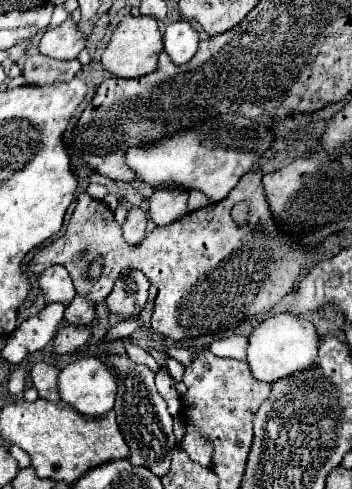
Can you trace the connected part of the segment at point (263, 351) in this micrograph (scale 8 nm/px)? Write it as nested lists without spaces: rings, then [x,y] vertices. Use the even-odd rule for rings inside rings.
[[[274,313],[262,319],[256,327],[252,327],[246,339],[248,339],[246,361],[250,365],[252,375],[258,381],[266,381],[266,383],[278,381],[282,377],[288,377],[292,373],[312,367],[316,361],[318,333],[310,321],[296,317],[292,313]]]

